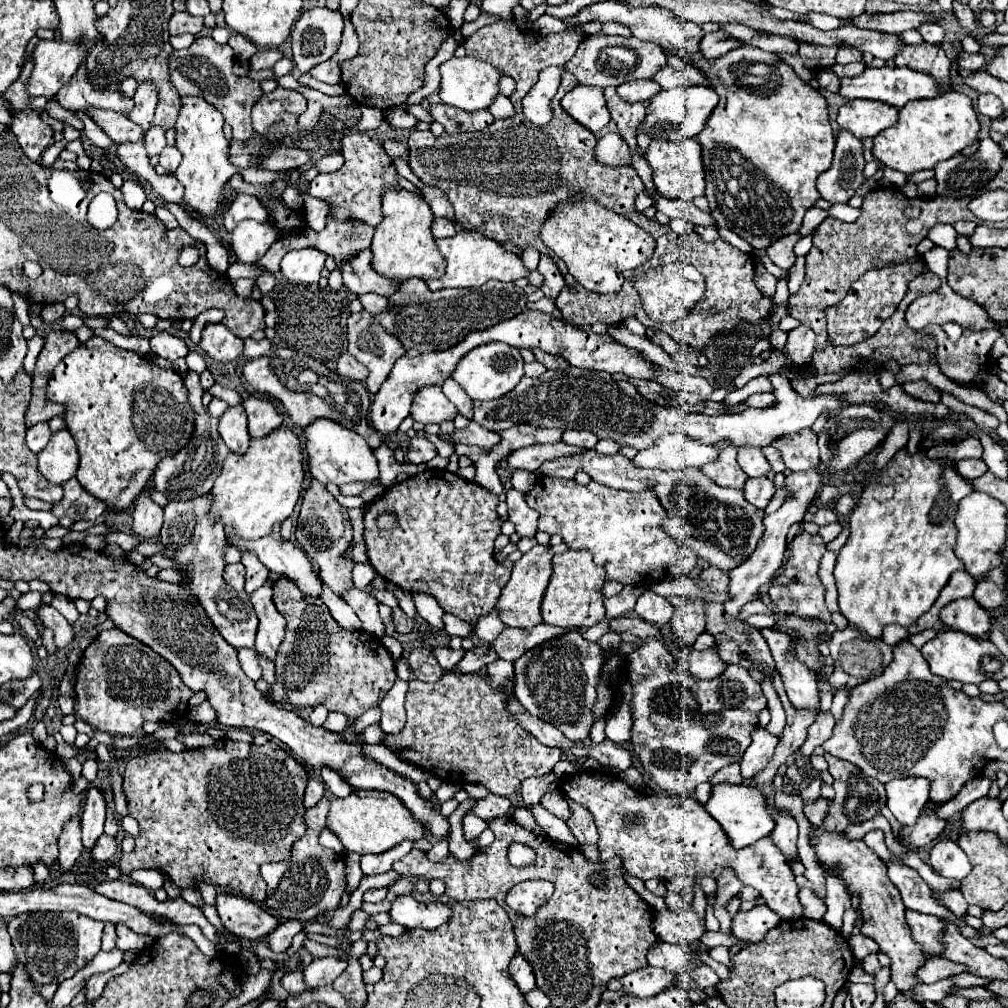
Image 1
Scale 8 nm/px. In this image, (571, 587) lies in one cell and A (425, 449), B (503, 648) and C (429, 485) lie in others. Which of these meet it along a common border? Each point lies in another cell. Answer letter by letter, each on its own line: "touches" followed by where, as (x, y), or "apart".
A: apart
B: touches (555, 625)
C: apart

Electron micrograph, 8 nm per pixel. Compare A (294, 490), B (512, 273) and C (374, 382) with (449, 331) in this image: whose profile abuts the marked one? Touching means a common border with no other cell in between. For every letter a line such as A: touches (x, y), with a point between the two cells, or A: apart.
A: apart
B: touches (467, 287)
C: touches (389, 333)

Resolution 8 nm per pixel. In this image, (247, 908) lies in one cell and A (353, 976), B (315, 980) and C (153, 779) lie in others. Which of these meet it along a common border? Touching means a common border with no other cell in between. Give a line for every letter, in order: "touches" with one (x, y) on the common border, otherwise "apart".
A: apart
B: apart
C: touches (242, 896)

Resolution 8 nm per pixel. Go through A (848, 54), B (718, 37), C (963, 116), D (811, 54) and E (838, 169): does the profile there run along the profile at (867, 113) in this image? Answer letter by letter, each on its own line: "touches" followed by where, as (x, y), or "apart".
A: apart
B: apart
C: touches (888, 126)
D: apart
E: touches (851, 133)

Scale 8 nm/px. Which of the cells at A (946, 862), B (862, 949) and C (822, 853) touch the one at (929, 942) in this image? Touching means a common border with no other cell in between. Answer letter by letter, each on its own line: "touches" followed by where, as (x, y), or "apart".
A: apart
B: apart
C: touches (911, 935)

